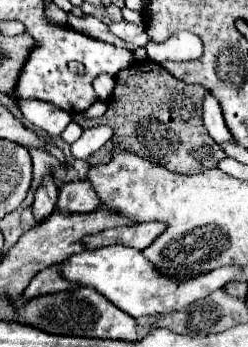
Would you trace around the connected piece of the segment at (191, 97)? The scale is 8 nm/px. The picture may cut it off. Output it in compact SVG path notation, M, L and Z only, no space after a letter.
M137 61L131 67L117 73L115 91L105 115L99 119L85 119L79 125L109 125L115 131L115 137L105 143L97 153L89 155L91 165L109 163L115 145L149 159L175 173L203 173L215 169L217 163L225 157L223 149L205 133L201 121L201 101L205 97L203 85L187 85L167 73L161 65L153 61Z

